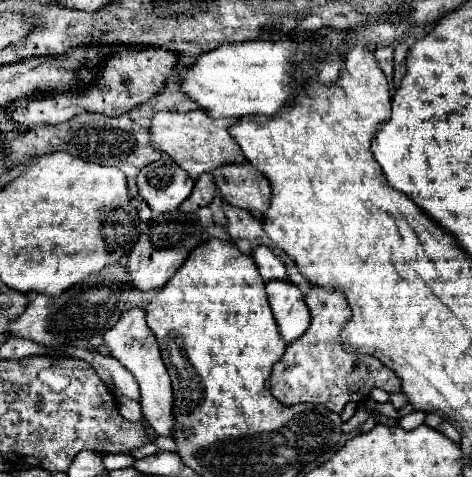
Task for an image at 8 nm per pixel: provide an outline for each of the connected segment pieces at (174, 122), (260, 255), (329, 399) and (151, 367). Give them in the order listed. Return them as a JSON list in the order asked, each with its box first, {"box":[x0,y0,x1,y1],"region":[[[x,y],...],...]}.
[{"box":[151,110,243,180],"region":[[[193,110],[193,112],[157,112],[151,116],[151,146],[155,150],[169,154],[193,180],[201,172],[213,172],[221,164],[239,164],[243,160],[241,148],[235,144],[227,128],[235,124],[239,118],[221,118],[213,120],[209,118],[203,110]]]},{"box":[253,246,287,282],"region":[[[257,246],[253,250],[253,260],[259,268],[259,274],[261,278],[267,282],[267,280],[287,280],[287,272],[285,272],[285,266],[283,262],[271,252],[271,248],[267,246]]]},{"box":[271,286,401,414],"region":[[[313,286],[305,302],[311,312],[311,326],[299,340],[287,346],[287,352],[273,366],[271,372],[271,392],[279,402],[283,404],[311,402],[321,404],[339,414],[347,402],[365,404],[373,388],[381,388],[387,394],[401,392],[401,380],[377,358],[347,354],[343,350],[339,334],[343,330],[343,324],[347,324],[347,320],[351,318],[351,308],[343,292]]]},{"box":[103,308,175,436],"region":[[[141,308],[125,310],[123,316],[119,318],[119,322],[109,332],[105,332],[103,338],[105,338],[105,346],[109,348],[111,356],[117,358],[139,382],[139,388],[141,388],[141,400],[139,402],[143,406],[145,420],[153,426],[153,430],[159,436],[171,436],[171,432],[173,432],[171,428],[175,422],[175,418],[171,414],[171,408],[173,408],[171,380],[169,380],[169,374],[167,374],[163,360],[161,360],[161,352],[159,352],[155,334],[151,332],[151,328],[147,328],[145,310],[141,310]]]}]

